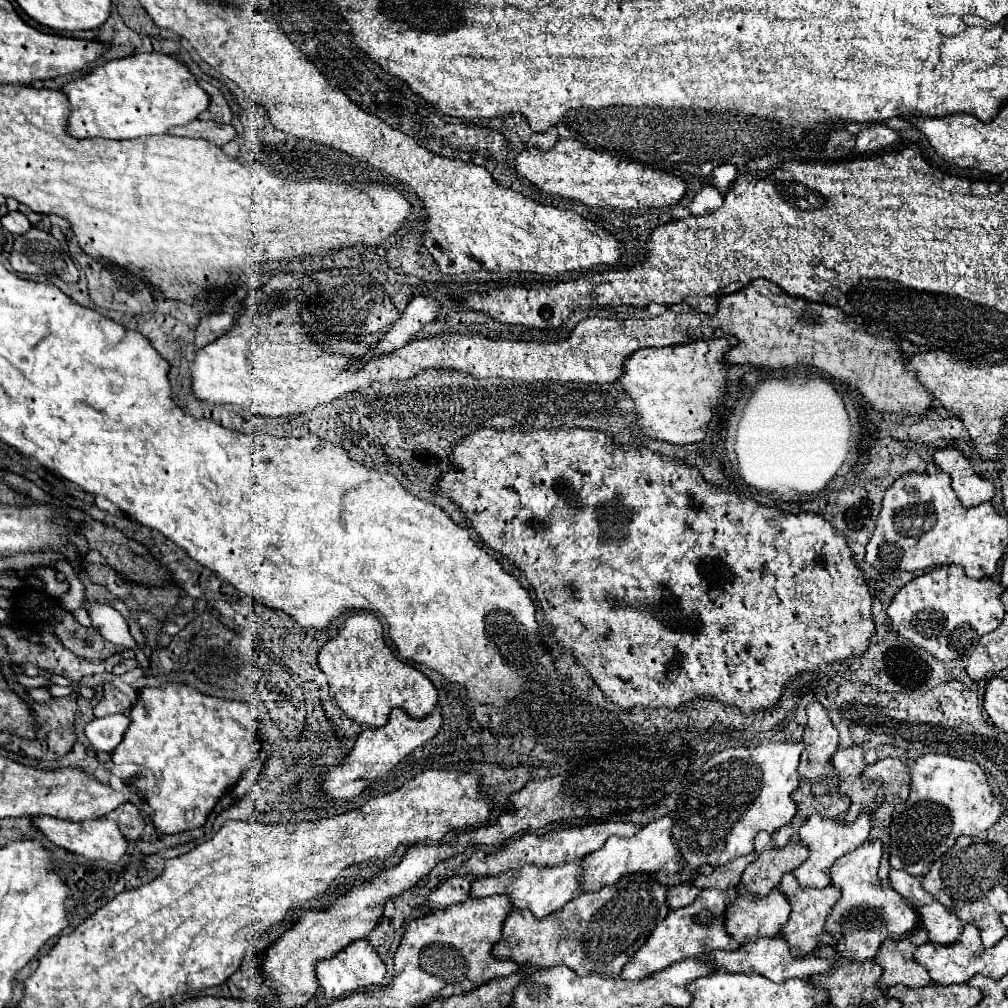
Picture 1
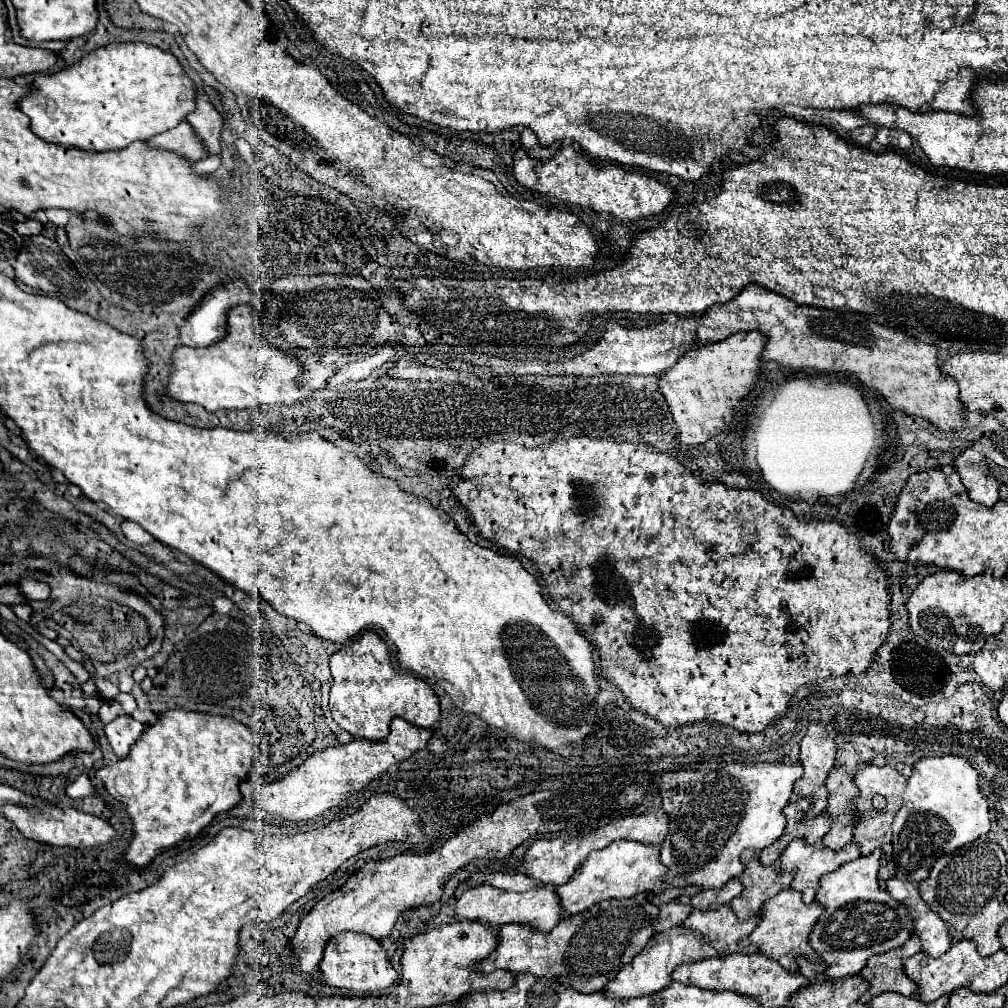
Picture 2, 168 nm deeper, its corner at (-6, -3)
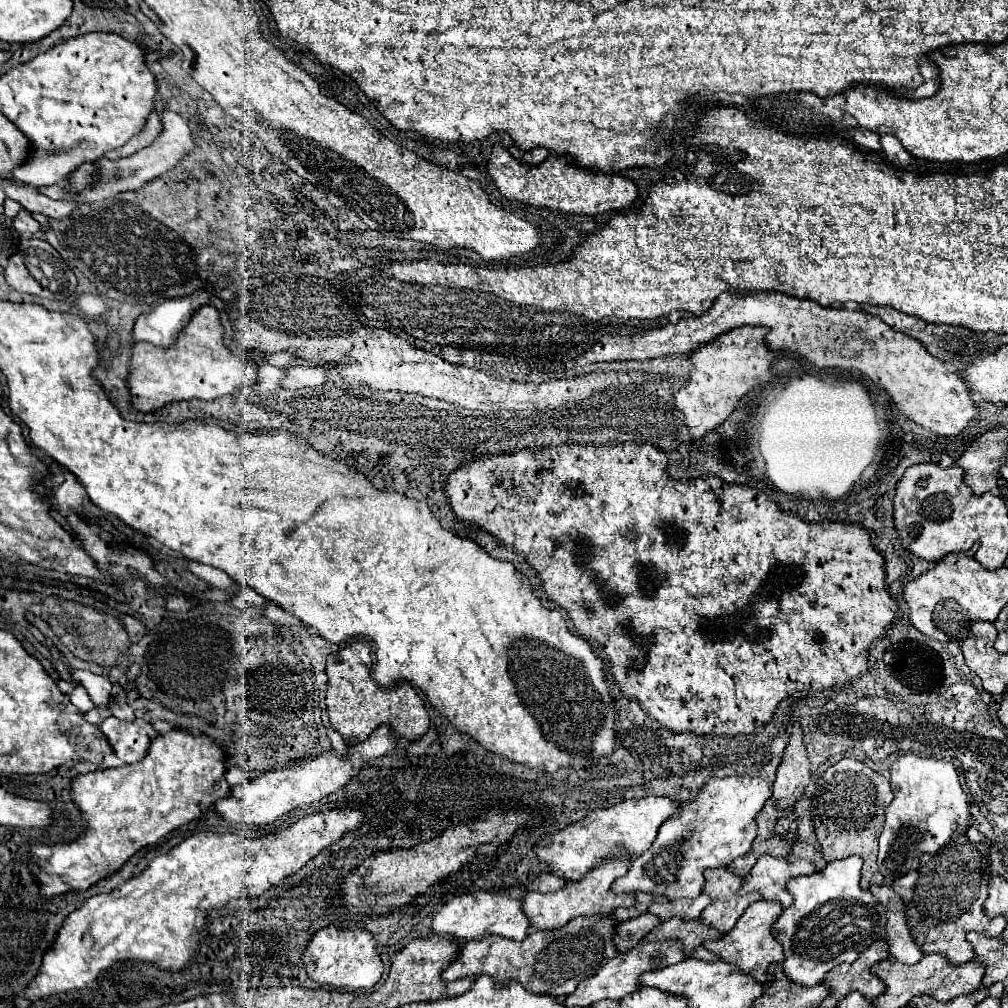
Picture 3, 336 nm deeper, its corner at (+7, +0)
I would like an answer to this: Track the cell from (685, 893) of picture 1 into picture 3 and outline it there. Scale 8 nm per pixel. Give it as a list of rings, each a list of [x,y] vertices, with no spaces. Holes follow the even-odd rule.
[[[644,912],[640,916],[636,916],[634,920],[628,920],[628,922],[622,922],[618,932],[614,934],[616,938],[616,946],[618,946],[618,952],[624,952],[624,950],[630,950],[634,948],[648,932],[652,932],[658,924],[662,924],[654,914],[650,912]]]

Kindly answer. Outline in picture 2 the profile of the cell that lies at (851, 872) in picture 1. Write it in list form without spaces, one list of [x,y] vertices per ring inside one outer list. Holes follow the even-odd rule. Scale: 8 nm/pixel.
[[[873,851],[867,857],[859,857],[841,865],[837,871],[819,879],[819,893],[815,901],[825,909],[815,923],[809,943],[817,957],[827,963],[825,975],[835,981],[847,975],[857,975],[869,957],[887,953],[903,945],[913,935],[913,923],[907,907],[891,899],[889,893],[877,885],[881,851]]]

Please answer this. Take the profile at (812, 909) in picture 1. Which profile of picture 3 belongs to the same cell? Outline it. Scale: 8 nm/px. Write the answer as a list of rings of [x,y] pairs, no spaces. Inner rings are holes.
[[[758,900],[758,902],[750,904],[744,910],[744,914],[740,916],[740,920],[732,928],[732,932],[724,934],[720,940],[704,942],[704,946],[708,950],[720,954],[722,960],[728,960],[728,962],[734,962],[736,966],[742,966],[744,970],[748,970],[746,974],[754,974],[754,978],[758,978],[758,982],[766,984],[768,982],[768,964],[772,964],[772,962],[784,962],[784,958],[786,958],[782,944],[772,934],[772,924],[778,920],[778,916],[782,912],[784,912],[784,908],[778,906],[778,902]]]

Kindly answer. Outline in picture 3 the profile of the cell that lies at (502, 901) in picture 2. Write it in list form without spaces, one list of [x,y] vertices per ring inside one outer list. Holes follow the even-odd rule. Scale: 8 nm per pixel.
[[[488,890],[464,892],[454,896],[450,902],[442,906],[440,912],[436,912],[432,920],[432,932],[450,934],[458,942],[478,940],[486,934],[498,934],[510,940],[524,940],[528,934],[528,928],[530,928],[530,920],[522,910],[522,900],[502,892],[488,892]]]

